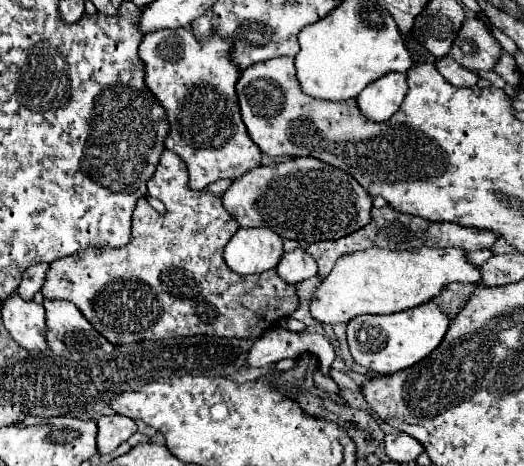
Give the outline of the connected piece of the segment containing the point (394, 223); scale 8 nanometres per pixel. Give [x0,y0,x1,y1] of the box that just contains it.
[306,205,498,279]

